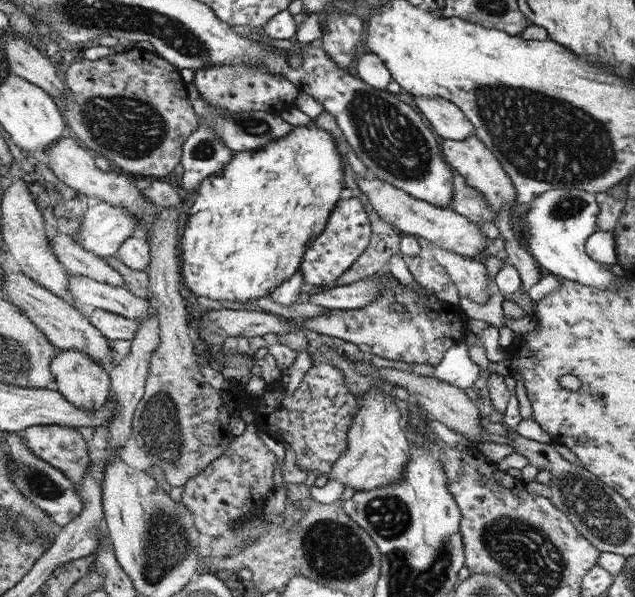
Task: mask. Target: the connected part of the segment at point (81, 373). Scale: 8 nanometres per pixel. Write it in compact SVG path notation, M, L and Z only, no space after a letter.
M66 350L59 352L52 360L52 372L60 384L58 392L71 401L77 408L93 411L107 404L112 395L110 371L92 356L80 350Z

